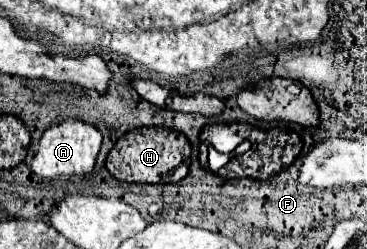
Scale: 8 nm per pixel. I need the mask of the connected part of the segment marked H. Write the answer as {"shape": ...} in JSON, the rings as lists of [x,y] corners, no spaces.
{"shape":[[[164,128],[130,130],[122,138],[118,138],[116,146],[110,150],[106,168],[116,180],[124,182],[138,182],[138,184],[180,182],[190,172],[190,142],[186,140],[186,136]]]}

